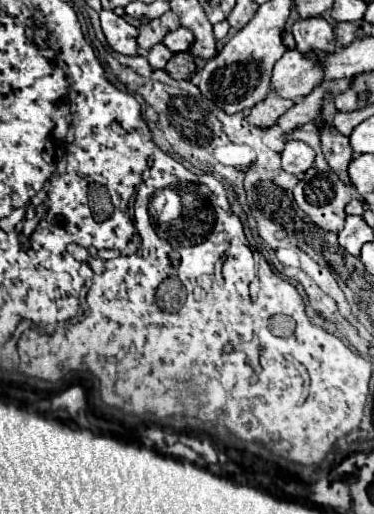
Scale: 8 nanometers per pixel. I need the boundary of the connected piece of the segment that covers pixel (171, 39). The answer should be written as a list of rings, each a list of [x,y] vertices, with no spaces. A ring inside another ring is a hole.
[[[178,28],[178,30],[174,30],[174,32],[170,32],[170,34],[166,34],[166,38],[164,38],[164,46],[168,46],[172,52],[184,52],[184,50],[188,50],[190,48],[190,44],[192,44],[192,40],[194,40],[194,34],[188,30],[188,28]]]

